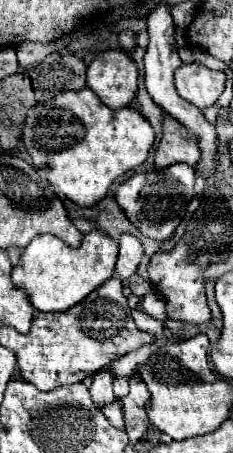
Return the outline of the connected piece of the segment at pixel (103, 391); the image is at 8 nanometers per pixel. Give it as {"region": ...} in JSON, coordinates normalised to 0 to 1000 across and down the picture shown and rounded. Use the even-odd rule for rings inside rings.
{"region":[[[451,810],[442,819],[416,819],[408,832],[399,832],[399,845],[391,845],[391,881],[399,890],[416,894],[416,903],[433,907],[459,890],[485,890],[502,876],[476,859],[476,845],[485,845],[485,828],[468,823],[468,815]]]}

